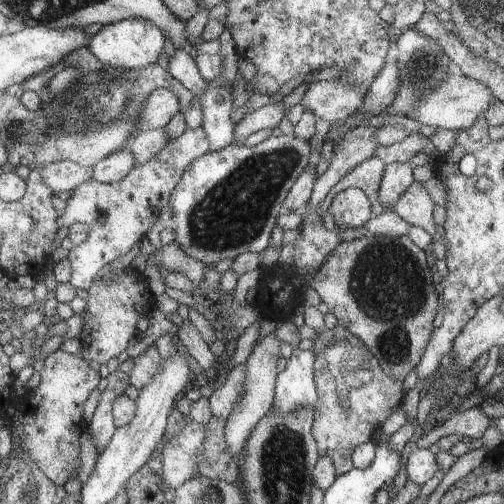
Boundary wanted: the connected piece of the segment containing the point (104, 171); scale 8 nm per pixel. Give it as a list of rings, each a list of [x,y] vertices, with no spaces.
[[[129,145],[99,160],[93,166],[92,179],[101,183],[120,182],[135,166],[135,156]]]

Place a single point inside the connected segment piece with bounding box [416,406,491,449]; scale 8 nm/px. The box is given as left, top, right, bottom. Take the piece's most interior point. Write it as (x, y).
(473, 422)

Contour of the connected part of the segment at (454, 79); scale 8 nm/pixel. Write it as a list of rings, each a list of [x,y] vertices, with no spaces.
[[[461,72],[451,73],[433,91],[421,96],[410,118],[421,122],[423,126],[447,128],[454,131],[464,130],[470,128],[482,113],[486,114],[493,97],[491,90],[485,84],[466,77]]]

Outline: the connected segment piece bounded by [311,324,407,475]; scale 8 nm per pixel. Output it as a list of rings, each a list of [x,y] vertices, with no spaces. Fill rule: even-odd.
[[[337,325],[333,329],[326,328],[312,339],[312,350],[317,354],[315,362],[315,378],[318,386],[318,400],[315,402],[313,418],[313,437],[320,456],[332,459],[338,475],[343,475],[354,468],[354,450],[358,444],[364,444],[374,436],[375,430],[390,416],[393,408],[404,402],[406,383],[396,381],[383,369],[379,359],[371,353],[371,349],[347,327]]]

